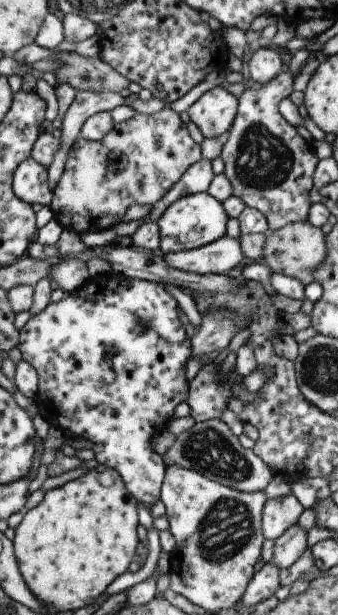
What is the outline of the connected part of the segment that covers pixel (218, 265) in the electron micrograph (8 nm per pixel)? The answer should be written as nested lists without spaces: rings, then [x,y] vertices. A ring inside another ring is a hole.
[[[223,235],[207,245],[175,253],[163,255],[163,261],[182,272],[196,273],[196,275],[222,275],[239,267],[242,261],[239,237]]]

